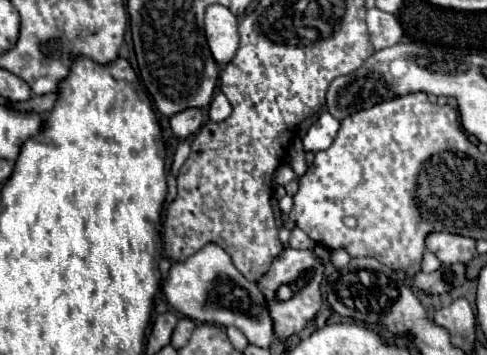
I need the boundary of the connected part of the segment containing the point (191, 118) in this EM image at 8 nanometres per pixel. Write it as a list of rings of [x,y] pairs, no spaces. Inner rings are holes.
[[[187,108],[171,116],[171,130],[177,138],[183,138],[183,140],[197,134],[201,124],[203,124],[203,114],[199,108]]]

